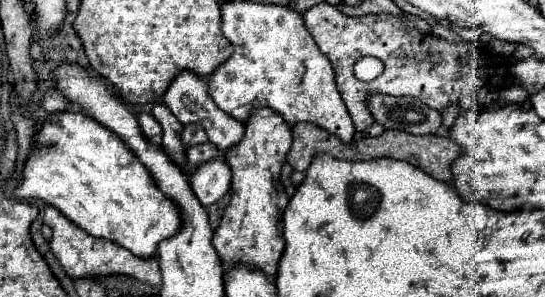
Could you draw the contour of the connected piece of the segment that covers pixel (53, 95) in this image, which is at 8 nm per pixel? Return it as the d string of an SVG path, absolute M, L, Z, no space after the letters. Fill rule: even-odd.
M56 89L46 91L46 97L42 99L42 109L46 113L58 113L58 111L64 111L66 107L68 107L66 99L62 99L62 95Z

